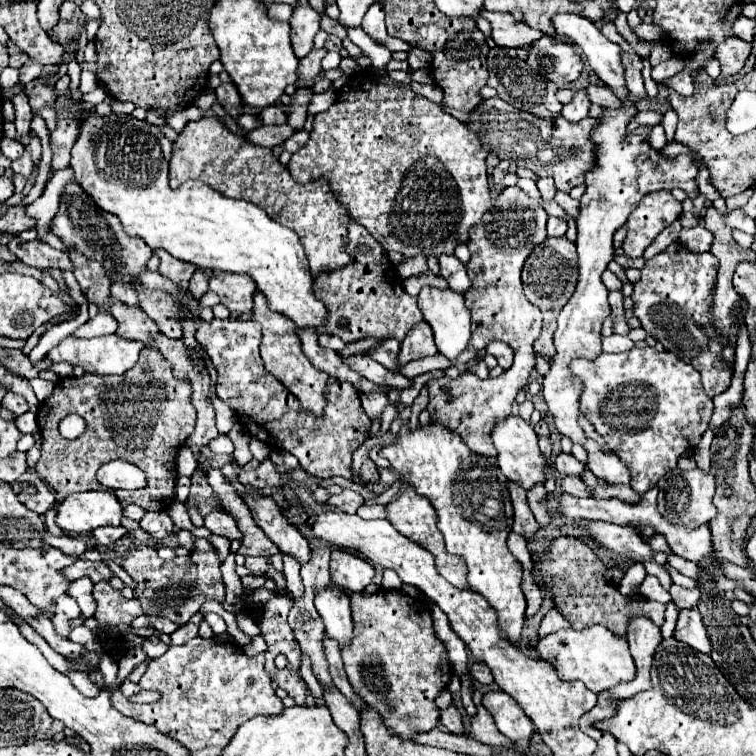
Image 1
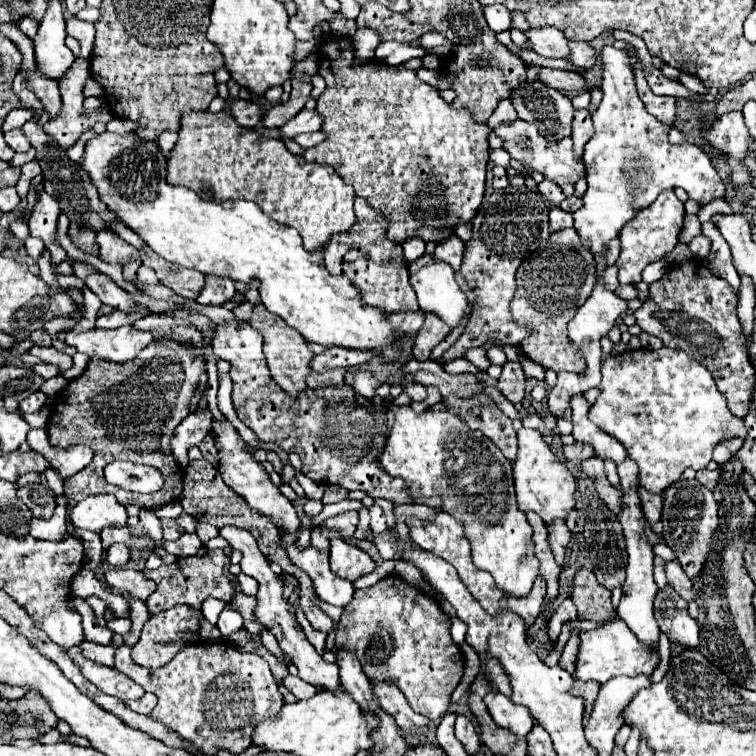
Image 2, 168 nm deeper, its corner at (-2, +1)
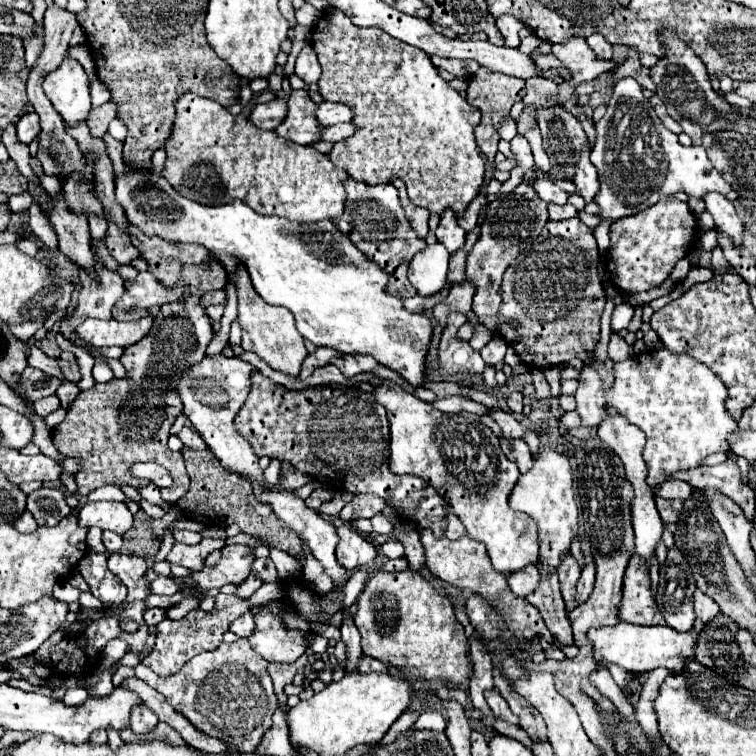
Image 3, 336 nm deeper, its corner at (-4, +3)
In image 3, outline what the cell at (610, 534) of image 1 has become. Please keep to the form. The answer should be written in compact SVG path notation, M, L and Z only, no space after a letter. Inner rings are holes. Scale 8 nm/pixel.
M697 590L695 592L695 614L703 624L707 624L711 618L715 618L719 614L719 608L713 600L709 600L709 596L705 596Z

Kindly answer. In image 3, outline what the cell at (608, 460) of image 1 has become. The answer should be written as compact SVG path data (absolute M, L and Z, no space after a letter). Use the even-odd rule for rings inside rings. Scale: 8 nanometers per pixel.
M591 356L591 360L583 364L579 388L575 392L577 412L583 426L599 426L605 418L605 378L607 374L611 374L613 364L615 362L611 358L599 362L595 356Z

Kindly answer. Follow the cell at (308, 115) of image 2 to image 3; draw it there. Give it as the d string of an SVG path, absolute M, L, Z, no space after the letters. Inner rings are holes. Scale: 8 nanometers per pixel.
M323 102L317 108L317 118L321 120L321 124L331 126L331 124L337 124L337 122L353 120L353 110L347 104L341 104L341 102Z

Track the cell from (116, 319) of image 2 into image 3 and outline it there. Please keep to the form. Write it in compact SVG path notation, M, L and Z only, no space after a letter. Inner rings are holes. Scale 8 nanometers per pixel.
M139 272L133 282L125 284L125 294L119 298L117 306L121 310L133 310L133 308L145 308L153 310L167 302L175 302L181 298L185 288L165 288L151 272Z

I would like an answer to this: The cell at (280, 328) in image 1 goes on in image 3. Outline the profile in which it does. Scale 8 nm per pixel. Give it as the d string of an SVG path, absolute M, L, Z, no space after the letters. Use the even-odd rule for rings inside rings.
M237 264L237 298L239 298L239 324L243 330L243 338L241 338L241 348L245 352L255 352L263 362L267 362L273 370L285 372L293 378L297 378L301 364L307 356L307 348L303 344L303 336L297 332L295 328L295 318L287 308L277 308L267 304L265 300L261 300L261 296L257 296L249 274L245 272L245 266Z

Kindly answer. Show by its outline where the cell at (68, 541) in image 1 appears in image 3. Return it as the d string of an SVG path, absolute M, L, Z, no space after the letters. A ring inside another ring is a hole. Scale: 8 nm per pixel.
M27 510L17 518L17 530L21 530L21 532L33 532L33 530L37 530L37 524L35 524L35 520L31 518L31 514Z

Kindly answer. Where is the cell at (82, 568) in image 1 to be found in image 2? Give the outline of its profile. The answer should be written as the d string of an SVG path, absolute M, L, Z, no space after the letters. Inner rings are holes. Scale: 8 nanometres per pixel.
M127 568L107 570L105 572L105 582L113 590L129 590L139 600L147 600L149 594L155 590L155 584L151 580L147 580L141 572L127 570Z

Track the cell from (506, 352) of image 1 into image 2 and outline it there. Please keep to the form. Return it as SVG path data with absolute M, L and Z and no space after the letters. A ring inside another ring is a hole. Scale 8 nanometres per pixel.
M505 362L503 364L503 374L497 380L497 388L511 400L513 404L523 400L523 390L525 390L525 376L523 368L519 362Z

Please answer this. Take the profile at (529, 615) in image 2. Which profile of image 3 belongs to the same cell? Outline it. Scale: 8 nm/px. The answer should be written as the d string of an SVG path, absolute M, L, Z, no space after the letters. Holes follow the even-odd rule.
M529 564L527 568L509 574L507 580L509 580L509 588L513 590L513 594L525 598L527 594L531 594L537 588L537 584L541 582L541 574L539 574L537 566Z

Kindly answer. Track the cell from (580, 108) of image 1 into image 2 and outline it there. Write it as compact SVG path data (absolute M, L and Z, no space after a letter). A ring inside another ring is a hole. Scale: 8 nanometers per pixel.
M575 110L573 116L573 150L575 154L583 154L583 146L591 138L591 112L589 110Z

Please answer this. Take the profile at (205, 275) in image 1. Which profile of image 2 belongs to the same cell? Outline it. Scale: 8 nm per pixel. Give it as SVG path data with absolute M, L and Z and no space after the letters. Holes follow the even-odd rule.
M205 276L205 286L195 298L199 304L211 304L211 306L221 306L223 302L229 300L229 294L235 294L235 284L229 278L219 278L219 276Z

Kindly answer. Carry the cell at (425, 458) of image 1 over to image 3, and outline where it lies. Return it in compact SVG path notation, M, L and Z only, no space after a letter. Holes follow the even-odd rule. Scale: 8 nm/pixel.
M379 380L375 382L375 400L385 406L389 428L391 428L391 458L389 468L395 474L413 474L427 480L441 496L447 496L453 514L463 522L467 528L469 538L479 540L487 546L487 554L491 558L493 568L503 574L517 572L527 564L537 564L537 524L525 512L511 510L507 496L513 490L513 484L519 478L519 468L503 454L499 446L499 438L481 422L477 414L459 412L459 414L445 414L431 404L419 400L411 392L407 392L401 384L393 380Z

